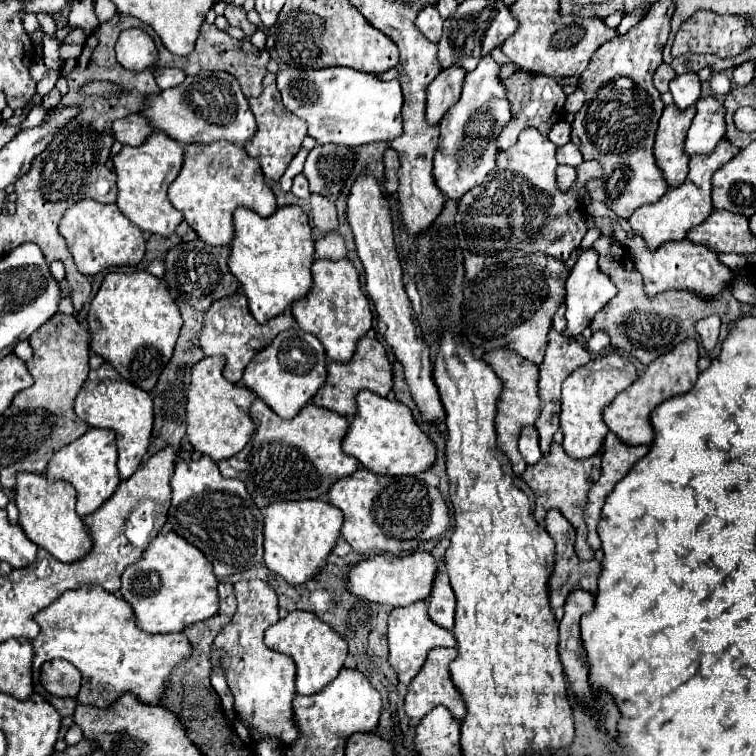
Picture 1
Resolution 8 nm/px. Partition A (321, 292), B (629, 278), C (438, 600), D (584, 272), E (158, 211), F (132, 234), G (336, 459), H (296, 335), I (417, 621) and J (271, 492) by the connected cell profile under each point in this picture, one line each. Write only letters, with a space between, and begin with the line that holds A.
A
B
C
D
E
F
G J
H
I

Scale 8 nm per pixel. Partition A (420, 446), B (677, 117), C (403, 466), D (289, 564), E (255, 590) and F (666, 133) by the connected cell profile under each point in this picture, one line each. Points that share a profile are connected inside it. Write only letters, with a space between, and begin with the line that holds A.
A C
B F
D
E

